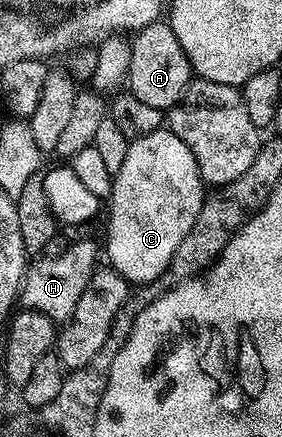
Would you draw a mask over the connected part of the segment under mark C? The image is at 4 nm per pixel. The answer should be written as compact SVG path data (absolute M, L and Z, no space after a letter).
M161 127L133 140L126 151L126 160L112 178L112 196L107 202L107 264L133 286L159 282L159 277L169 272L178 243L190 235L190 227L194 227L194 219L198 219L198 211L202 211L205 200L206 186L200 177L198 163L190 147L186 147L186 143L182 143L182 139L178 139L171 129Z

